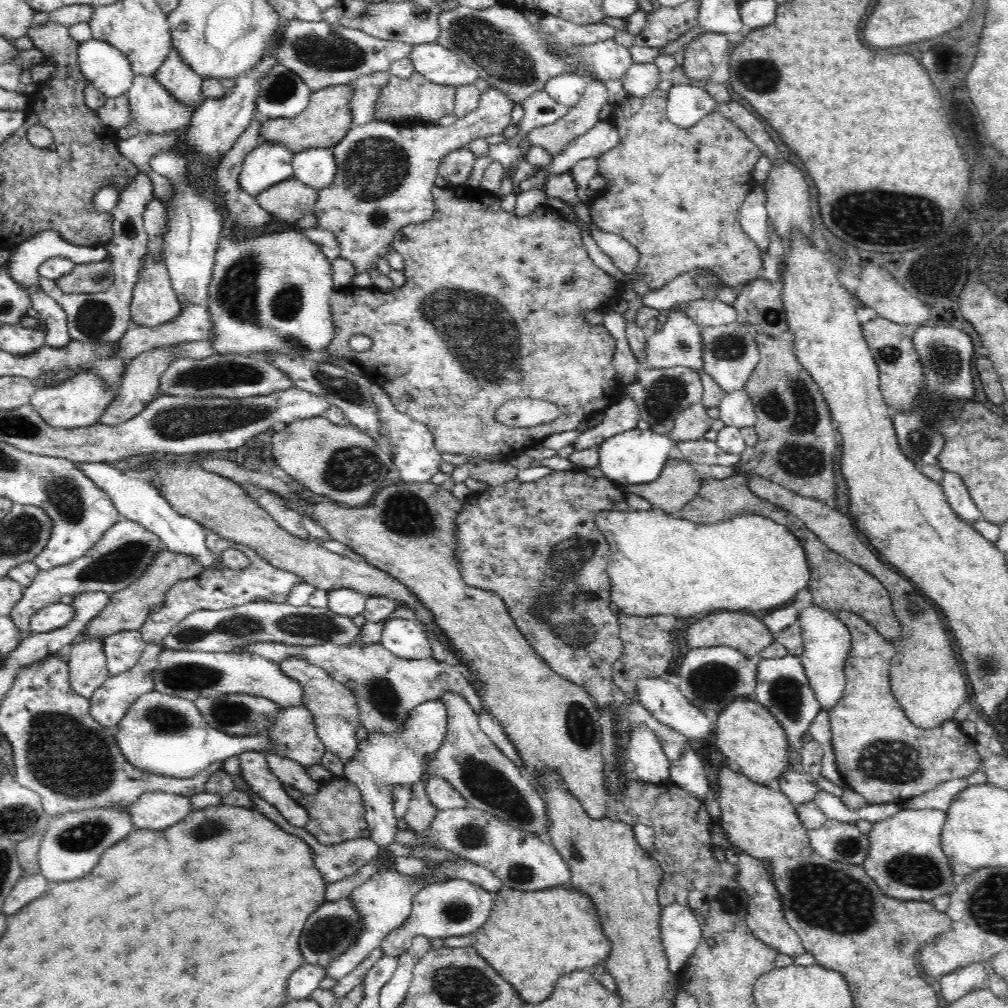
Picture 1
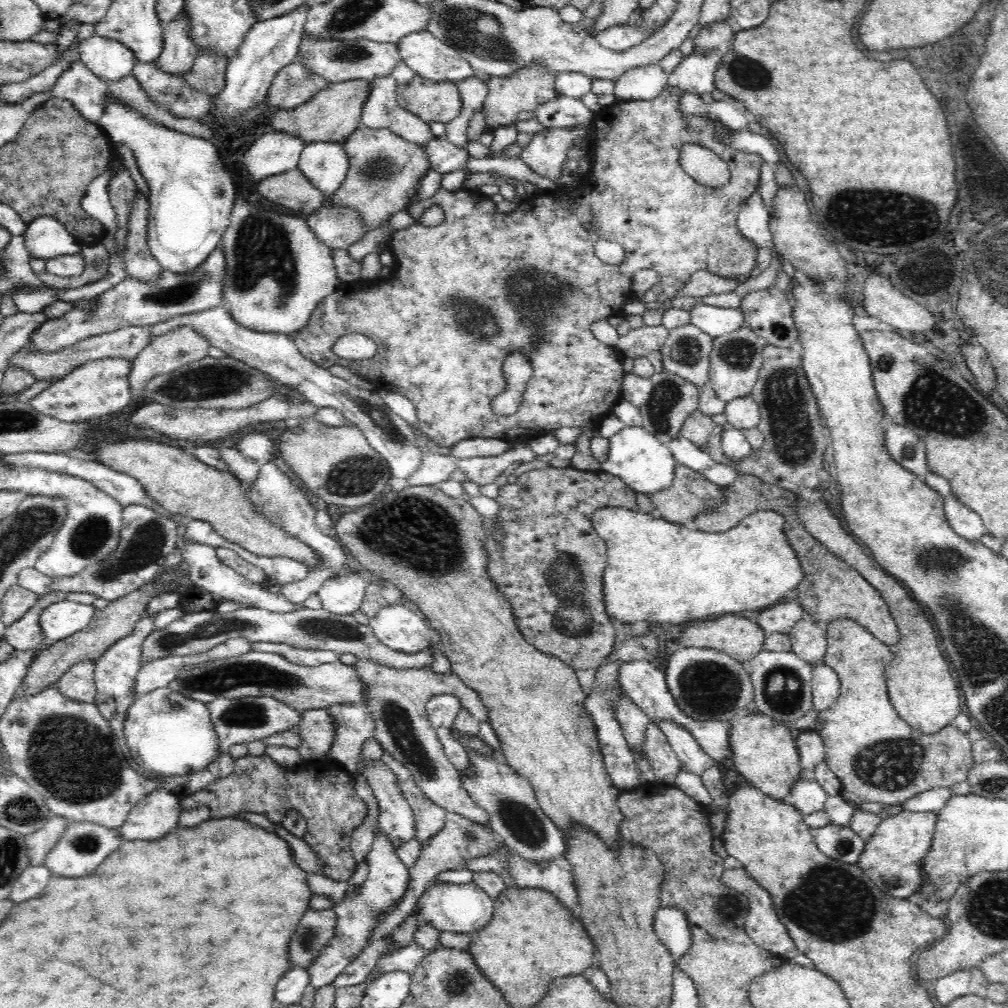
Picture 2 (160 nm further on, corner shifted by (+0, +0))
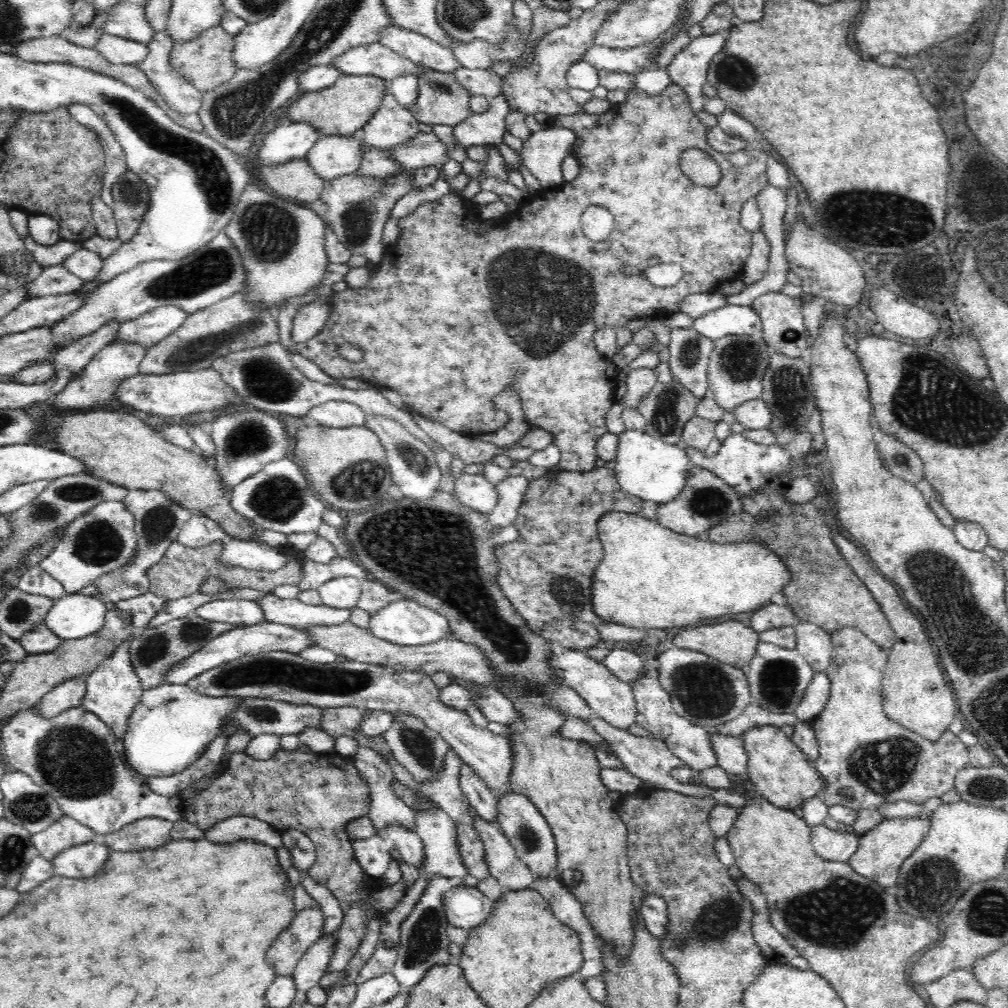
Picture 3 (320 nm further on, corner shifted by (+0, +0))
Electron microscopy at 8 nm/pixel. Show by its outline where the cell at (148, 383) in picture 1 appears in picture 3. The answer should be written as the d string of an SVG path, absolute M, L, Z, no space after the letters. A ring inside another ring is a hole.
M244 291L216 302L214 306L187 316L164 340L145 350L139 366L140 374L168 374L184 369L210 366L215 358L245 350L252 343L277 343L280 340L277 319L270 310L259 310L245 304Z

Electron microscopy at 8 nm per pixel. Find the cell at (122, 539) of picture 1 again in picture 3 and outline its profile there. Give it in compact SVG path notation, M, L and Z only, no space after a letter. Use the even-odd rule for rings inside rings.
M130 490L121 501L133 517L133 536L136 537L135 553L127 563L106 574L101 574L92 582L102 598L110 602L128 600L149 591L148 570L164 558L168 547L172 542L177 541L180 529L192 516L190 510L168 500L157 490Z

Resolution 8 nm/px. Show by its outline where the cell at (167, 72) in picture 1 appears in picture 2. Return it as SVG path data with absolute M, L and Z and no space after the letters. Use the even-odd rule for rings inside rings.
M183 12L172 22L165 23L164 46L162 54L155 62L161 72L177 76L185 80L184 76L192 72L192 66L198 58L198 50L189 40L189 24Z

